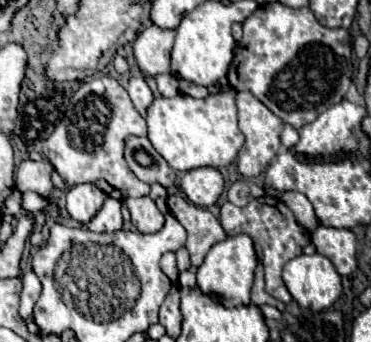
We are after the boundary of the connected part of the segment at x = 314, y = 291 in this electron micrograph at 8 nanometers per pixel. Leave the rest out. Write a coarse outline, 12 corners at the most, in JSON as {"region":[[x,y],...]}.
{"region":[[301,254],[283,268],[299,308],[327,310],[341,276],[321,254]]}

